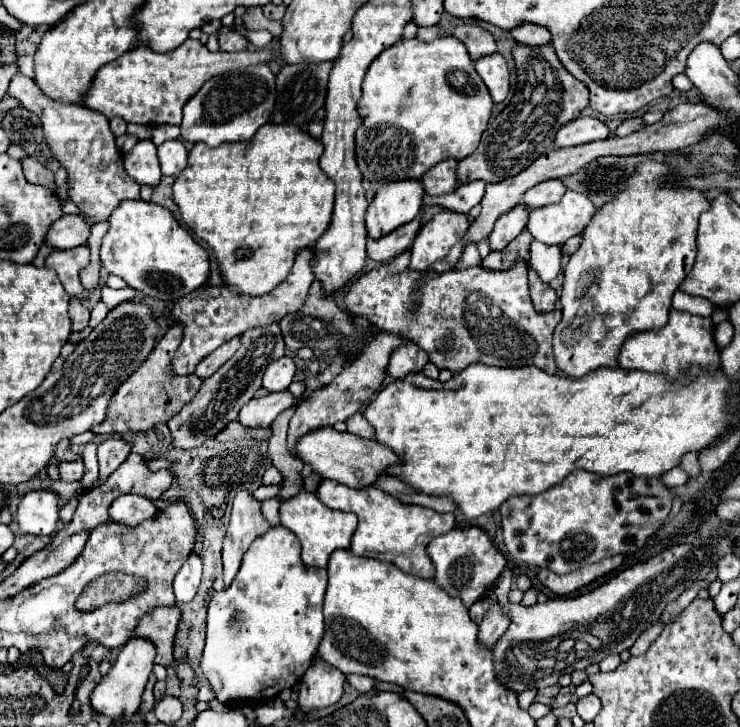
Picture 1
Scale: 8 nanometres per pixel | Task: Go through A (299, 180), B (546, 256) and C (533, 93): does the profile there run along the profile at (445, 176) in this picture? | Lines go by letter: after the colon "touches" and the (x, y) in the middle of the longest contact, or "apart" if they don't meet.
A: apart
B: apart
C: touches (456, 172)

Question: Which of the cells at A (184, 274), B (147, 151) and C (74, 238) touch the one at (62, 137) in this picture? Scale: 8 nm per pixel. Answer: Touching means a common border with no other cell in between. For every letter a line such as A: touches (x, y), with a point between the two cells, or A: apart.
A: touches (120, 203)
B: touches (127, 172)
C: touches (86, 217)

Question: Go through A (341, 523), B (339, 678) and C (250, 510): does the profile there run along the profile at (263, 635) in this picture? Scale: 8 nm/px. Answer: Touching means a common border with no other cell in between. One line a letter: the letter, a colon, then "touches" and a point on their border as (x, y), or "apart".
A: touches (300, 548)
B: touches (307, 668)
C: touches (245, 552)

